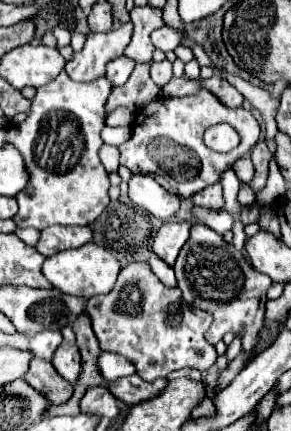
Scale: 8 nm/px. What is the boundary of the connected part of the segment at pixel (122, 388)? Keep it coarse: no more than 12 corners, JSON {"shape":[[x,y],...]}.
{"shape":[[138,375],[112,381],[120,401],[138,405],[158,397],[168,379],[146,383]]}

